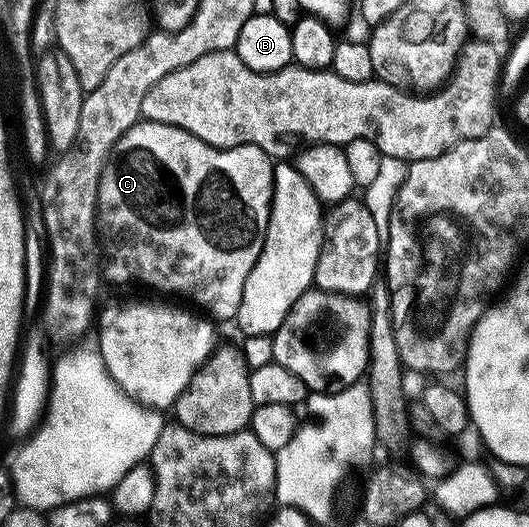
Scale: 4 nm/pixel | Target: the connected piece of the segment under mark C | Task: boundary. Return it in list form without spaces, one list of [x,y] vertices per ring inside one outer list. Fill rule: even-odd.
[[[142,120],[130,127],[116,142],[109,160],[102,168],[102,177],[98,180],[98,219],[100,244],[104,256],[110,261],[104,264],[104,276],[114,284],[126,284],[129,280],[139,280],[158,292],[175,292],[178,296],[187,296],[194,304],[203,308],[207,317],[218,320],[233,321],[240,310],[240,302],[244,298],[244,282],[248,282],[248,274],[252,274],[252,266],[256,266],[256,258],[260,258],[260,250],[264,246],[266,227],[270,221],[270,199],[274,196],[274,166],[270,160],[271,153],[255,144],[245,144],[235,148],[214,148],[205,144],[200,138],[188,134],[188,130],[180,130],[176,126],[168,126],[160,122]]]

